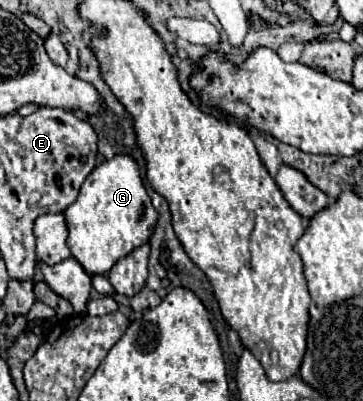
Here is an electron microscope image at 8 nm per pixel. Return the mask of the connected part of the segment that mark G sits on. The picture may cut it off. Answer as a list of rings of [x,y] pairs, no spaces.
[[[115,154],[111,160],[97,164],[81,184],[77,200],[65,210],[65,220],[71,236],[71,254],[89,274],[107,274],[115,260],[149,242],[157,222],[139,164],[127,154]]]

